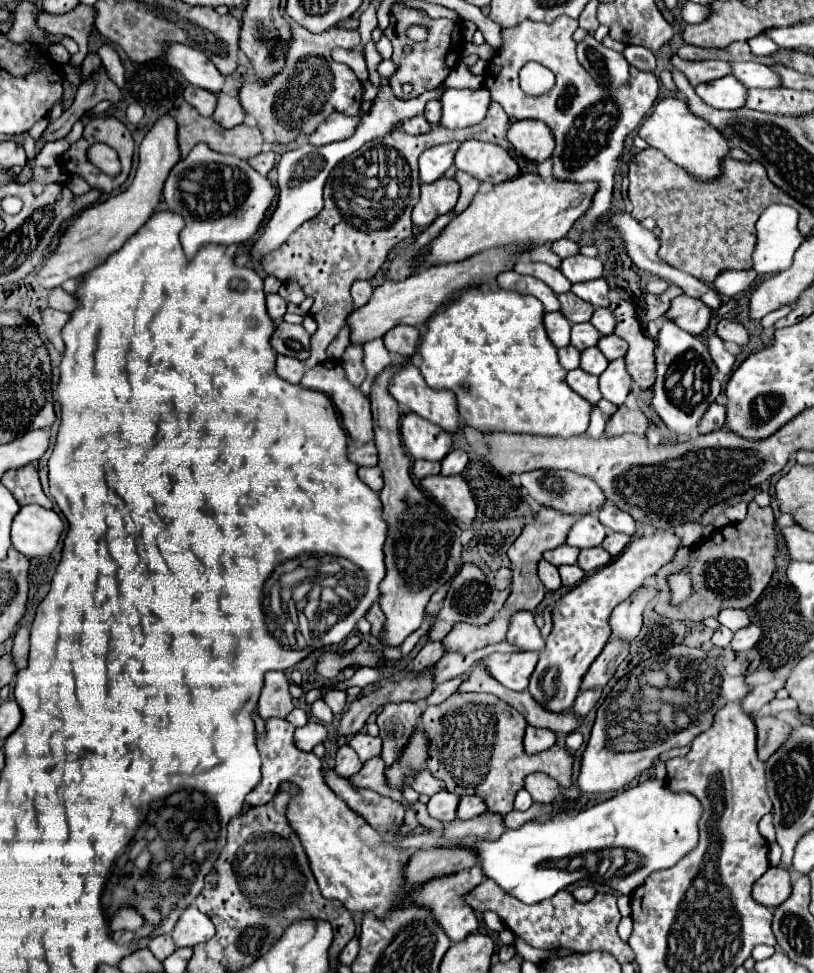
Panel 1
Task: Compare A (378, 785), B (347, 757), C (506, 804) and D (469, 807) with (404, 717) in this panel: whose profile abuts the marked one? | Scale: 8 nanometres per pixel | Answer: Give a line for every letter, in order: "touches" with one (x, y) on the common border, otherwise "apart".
A: touches (383, 760)
B: apart
C: touches (419, 716)
D: apart

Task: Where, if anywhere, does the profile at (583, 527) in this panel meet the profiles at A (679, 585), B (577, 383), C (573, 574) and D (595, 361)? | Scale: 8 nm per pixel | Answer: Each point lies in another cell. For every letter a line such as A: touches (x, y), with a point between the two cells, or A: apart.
A: apart
B: apart
C: apart
D: apart

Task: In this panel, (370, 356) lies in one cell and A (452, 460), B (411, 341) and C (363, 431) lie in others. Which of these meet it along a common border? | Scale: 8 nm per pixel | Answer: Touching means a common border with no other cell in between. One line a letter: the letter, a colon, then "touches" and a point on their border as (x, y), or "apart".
A: apart
B: touches (387, 348)
C: touches (363, 392)

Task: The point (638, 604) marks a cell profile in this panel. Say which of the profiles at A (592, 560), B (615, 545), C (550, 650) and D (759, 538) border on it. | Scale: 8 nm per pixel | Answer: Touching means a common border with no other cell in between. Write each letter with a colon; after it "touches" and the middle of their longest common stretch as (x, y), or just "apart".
A: apart
B: apart
C: touches (622, 602)
D: touches (656, 591)

